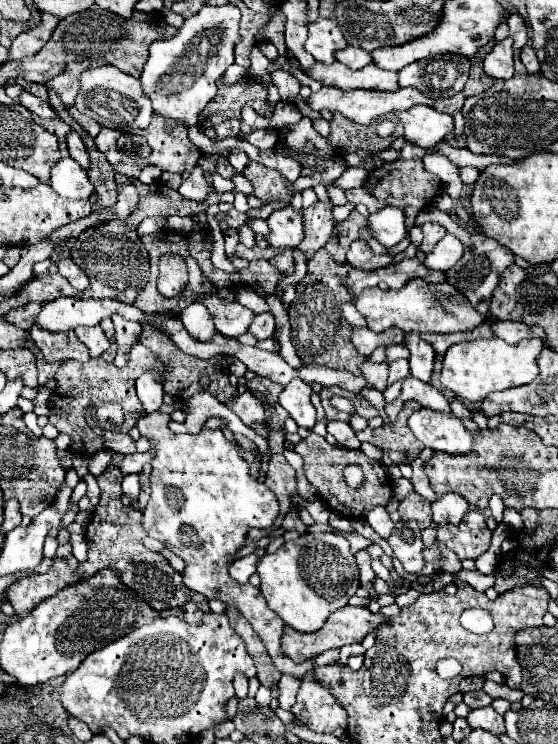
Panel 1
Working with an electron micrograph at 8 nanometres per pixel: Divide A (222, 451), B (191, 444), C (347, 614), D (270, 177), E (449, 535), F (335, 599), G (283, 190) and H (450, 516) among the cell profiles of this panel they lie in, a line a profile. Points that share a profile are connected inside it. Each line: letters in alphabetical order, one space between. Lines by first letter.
A B
C
D G
E
F
H

